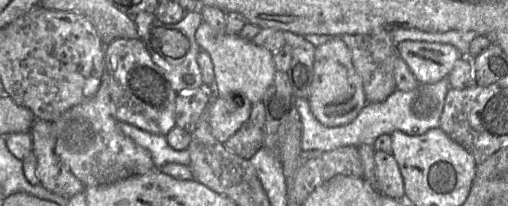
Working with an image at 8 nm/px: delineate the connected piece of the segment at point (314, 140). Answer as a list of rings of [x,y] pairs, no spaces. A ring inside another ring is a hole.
[[[448,78],[436,83],[420,83],[415,89],[402,91],[396,89],[386,100],[367,102],[358,116],[350,123],[337,127],[327,127],[321,124],[311,112],[308,99],[295,97],[295,106],[302,123],[301,150],[330,151],[341,146],[372,145],[382,134],[400,130],[408,135],[422,135],[429,129],[438,128],[443,111],[445,97],[450,89]]]

